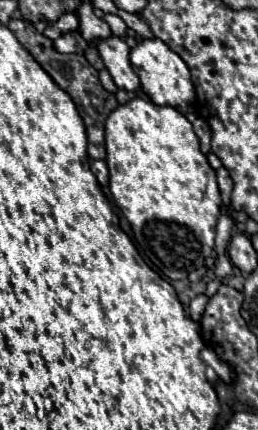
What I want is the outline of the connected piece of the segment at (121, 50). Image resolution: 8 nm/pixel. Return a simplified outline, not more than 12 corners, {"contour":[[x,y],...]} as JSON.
{"contour":[[117,36],[97,48],[117,88],[139,92],[127,42]]}

